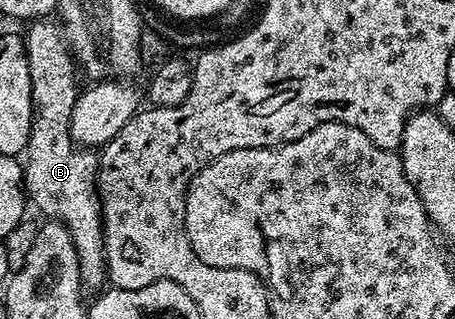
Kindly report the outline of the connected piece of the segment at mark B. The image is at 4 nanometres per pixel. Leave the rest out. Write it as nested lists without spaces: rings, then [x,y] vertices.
[[[34,21],[24,31],[28,73],[32,73],[32,125],[24,152],[24,190],[29,202],[46,214],[47,220],[62,223],[76,245],[83,288],[101,288],[107,282],[106,250],[102,228],[102,200],[98,198],[98,155],[80,147],[70,136],[72,105],[80,94],[80,68],[57,22]]]

